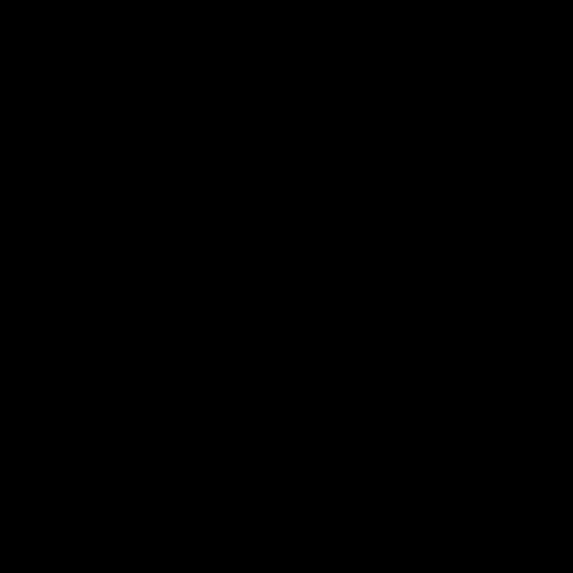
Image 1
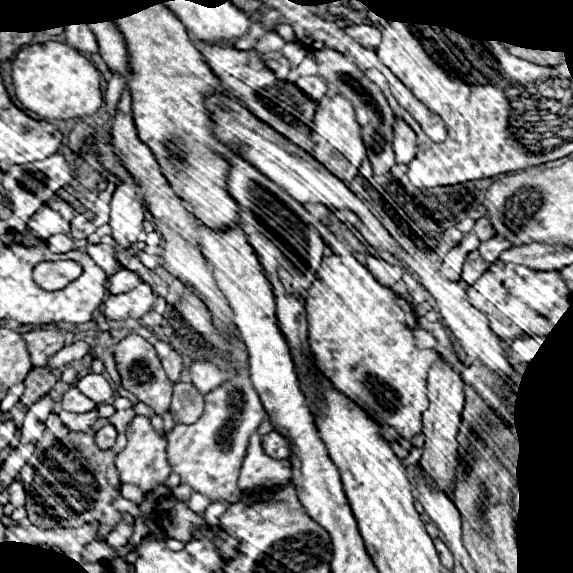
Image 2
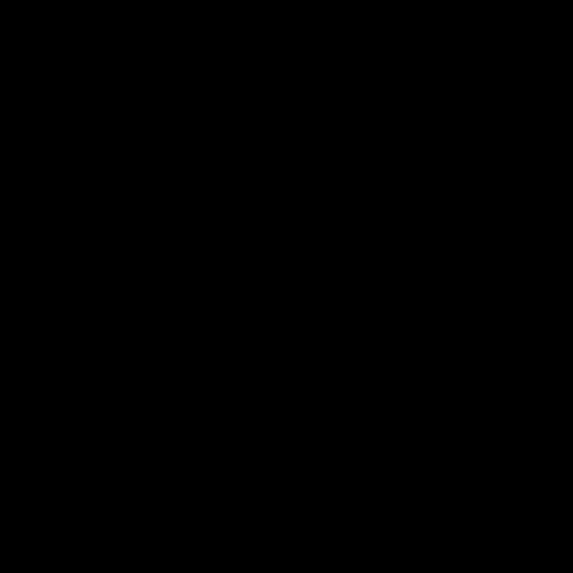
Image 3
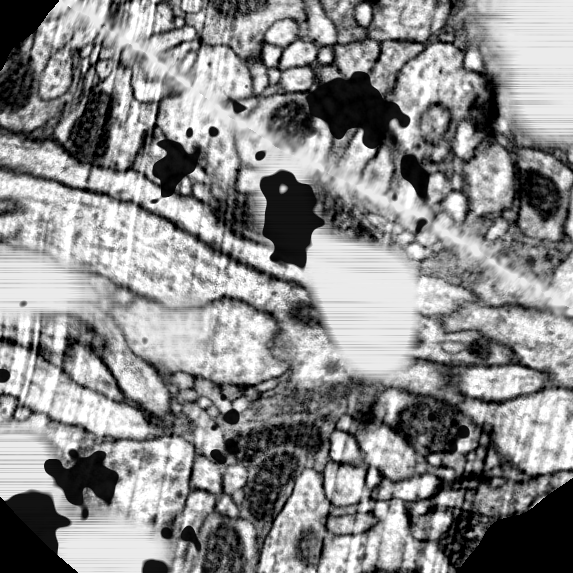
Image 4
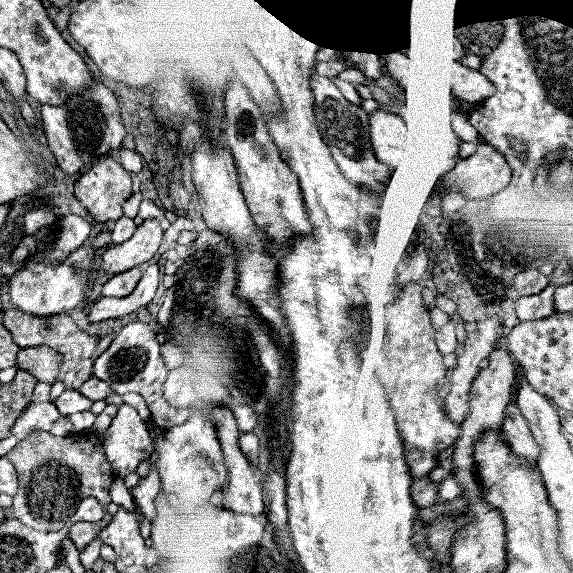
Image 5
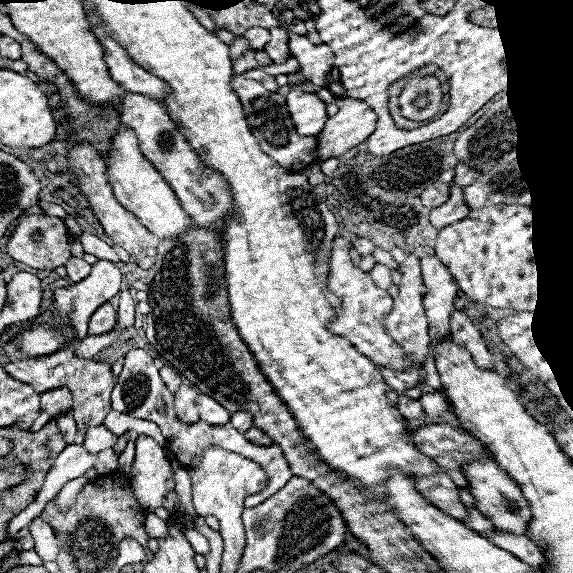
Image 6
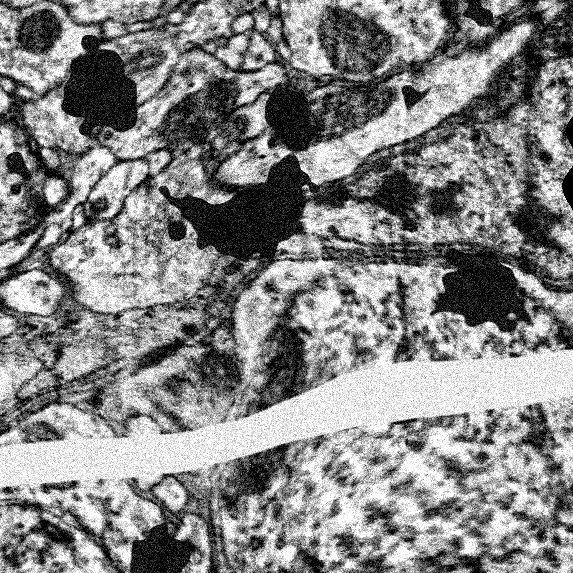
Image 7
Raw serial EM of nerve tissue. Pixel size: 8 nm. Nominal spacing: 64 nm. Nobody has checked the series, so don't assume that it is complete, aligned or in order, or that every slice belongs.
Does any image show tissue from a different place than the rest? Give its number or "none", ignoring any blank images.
7

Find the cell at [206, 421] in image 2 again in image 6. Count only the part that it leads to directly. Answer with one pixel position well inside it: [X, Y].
[223, 484]

